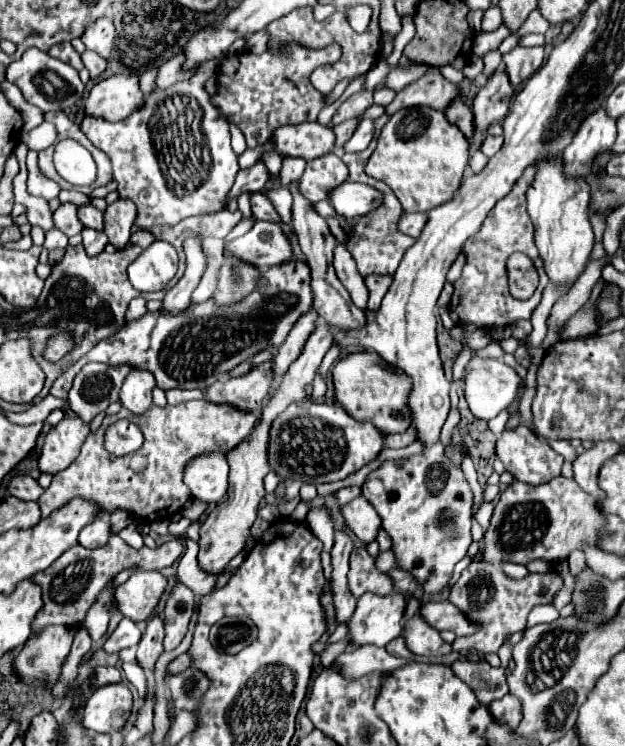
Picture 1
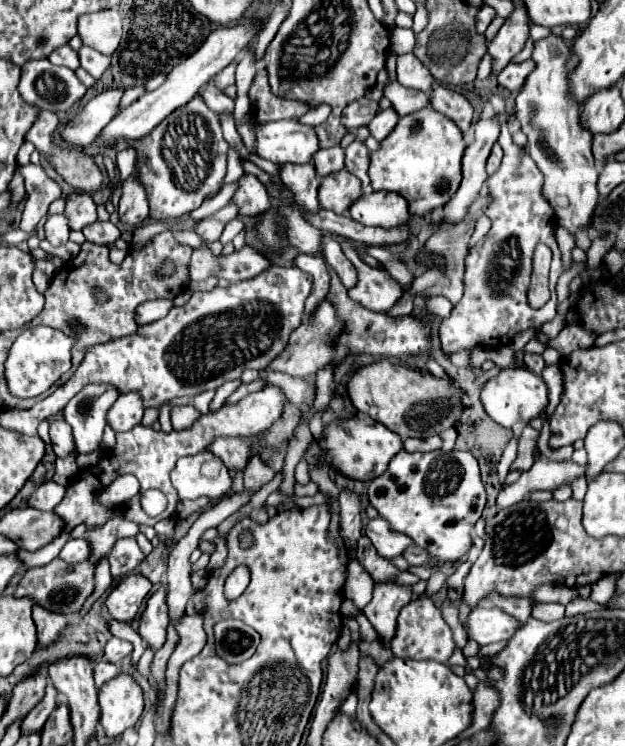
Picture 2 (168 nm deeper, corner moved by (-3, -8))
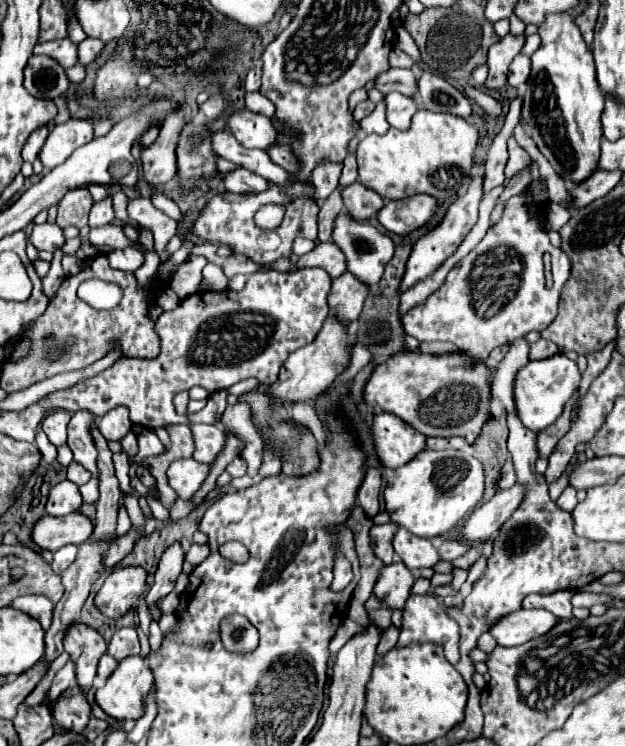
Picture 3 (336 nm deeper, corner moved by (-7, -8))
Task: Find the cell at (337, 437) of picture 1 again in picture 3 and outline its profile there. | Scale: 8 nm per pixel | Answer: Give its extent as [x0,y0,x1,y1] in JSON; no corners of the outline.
[372,413,426,469]

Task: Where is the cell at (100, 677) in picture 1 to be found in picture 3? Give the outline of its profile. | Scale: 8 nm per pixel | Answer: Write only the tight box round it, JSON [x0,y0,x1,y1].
[98,655,118,681]

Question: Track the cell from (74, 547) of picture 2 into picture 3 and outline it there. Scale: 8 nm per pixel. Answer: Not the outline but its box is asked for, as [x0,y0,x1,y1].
[52,545,78,573]

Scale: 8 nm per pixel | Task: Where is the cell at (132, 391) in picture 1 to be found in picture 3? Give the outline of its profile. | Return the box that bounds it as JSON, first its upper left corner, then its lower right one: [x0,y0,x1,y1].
[98,407,132,441]

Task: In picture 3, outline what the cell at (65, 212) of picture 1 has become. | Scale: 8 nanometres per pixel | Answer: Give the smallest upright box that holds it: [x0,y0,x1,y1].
[30,223,66,251]

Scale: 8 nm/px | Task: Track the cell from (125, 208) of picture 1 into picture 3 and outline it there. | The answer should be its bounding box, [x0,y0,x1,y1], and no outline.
[140,105,188,187]

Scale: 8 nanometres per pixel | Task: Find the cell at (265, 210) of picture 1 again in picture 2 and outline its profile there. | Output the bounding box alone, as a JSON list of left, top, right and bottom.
[232,173,272,217]

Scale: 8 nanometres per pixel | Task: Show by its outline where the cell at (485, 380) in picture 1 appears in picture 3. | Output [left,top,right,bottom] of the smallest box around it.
[514,353,580,433]

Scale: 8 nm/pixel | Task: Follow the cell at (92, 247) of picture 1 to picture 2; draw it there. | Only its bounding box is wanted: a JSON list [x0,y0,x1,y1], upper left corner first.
[82,221,120,245]

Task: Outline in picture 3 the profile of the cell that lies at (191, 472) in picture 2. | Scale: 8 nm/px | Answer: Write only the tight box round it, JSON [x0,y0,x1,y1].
[168,459,210,499]

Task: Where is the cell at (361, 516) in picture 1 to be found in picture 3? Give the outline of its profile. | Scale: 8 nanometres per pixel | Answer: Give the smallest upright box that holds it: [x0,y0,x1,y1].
[392,527,440,571]

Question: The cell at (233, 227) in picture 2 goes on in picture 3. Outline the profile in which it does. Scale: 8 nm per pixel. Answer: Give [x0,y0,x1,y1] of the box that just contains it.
[170,255,206,299]

